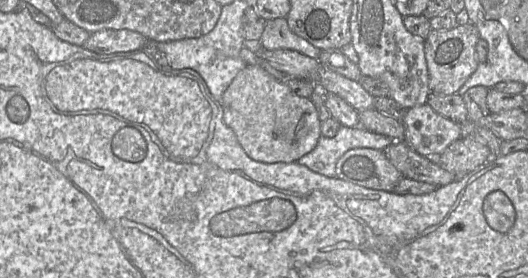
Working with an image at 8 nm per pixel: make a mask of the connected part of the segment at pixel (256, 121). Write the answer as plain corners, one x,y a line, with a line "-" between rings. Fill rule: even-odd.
247,65
241,70
220,100
224,123
233,130
246,154
264,163
293,163
311,152
321,137
321,121
310,98
294,94
286,82
270,75
261,65

